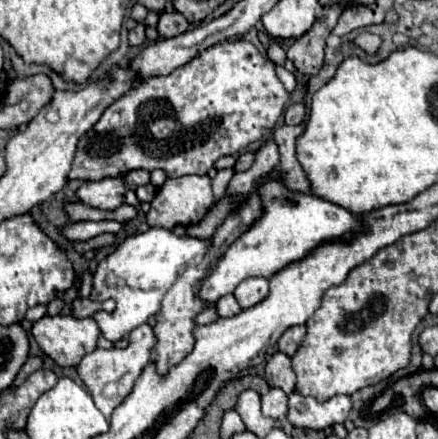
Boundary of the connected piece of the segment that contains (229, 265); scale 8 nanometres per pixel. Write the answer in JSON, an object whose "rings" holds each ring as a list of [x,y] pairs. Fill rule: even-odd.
{"rings":[[[269,179],[255,189],[261,199],[263,213],[261,217],[247,229],[217,261],[215,269],[209,277],[203,279],[199,297],[203,301],[215,303],[227,293],[233,293],[233,289],[249,277],[265,277],[269,279],[283,267],[301,261],[307,257],[313,249],[317,249],[323,243],[335,243],[335,241],[351,241],[363,231],[363,217],[355,215],[335,203],[329,203],[317,195],[301,193],[289,189],[281,179]]]}

